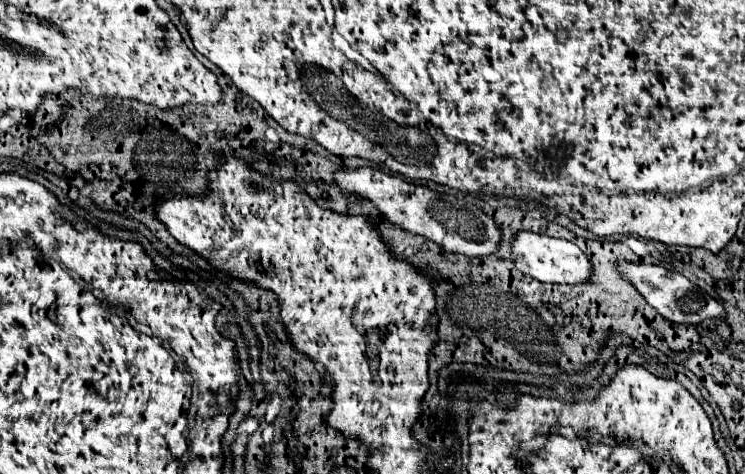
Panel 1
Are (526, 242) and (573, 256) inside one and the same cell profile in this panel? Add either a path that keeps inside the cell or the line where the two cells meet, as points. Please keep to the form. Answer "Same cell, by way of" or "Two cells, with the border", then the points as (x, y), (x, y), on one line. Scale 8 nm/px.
Same cell, by way of (558, 257)

